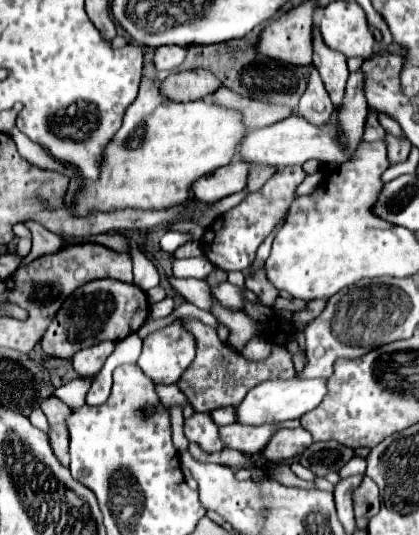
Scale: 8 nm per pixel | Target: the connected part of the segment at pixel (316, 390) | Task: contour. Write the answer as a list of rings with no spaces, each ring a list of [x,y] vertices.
[[[267,380],[257,384],[247,392],[247,396],[241,400],[241,404],[235,408],[237,424],[249,424],[249,426],[261,426],[261,424],[279,424],[285,420],[301,418],[305,412],[319,406],[319,402],[327,394],[327,380]]]

